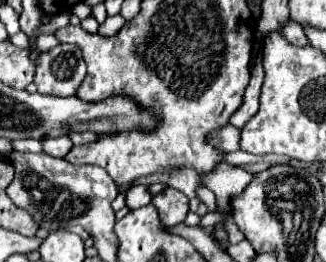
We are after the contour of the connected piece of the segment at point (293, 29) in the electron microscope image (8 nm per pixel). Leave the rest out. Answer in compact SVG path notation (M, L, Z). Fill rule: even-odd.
M288 22L288 26L284 26L284 32L282 32L288 40L290 40L290 44L294 44L294 46L308 46L310 42L308 42L308 38L306 38L306 34L304 34L304 30L300 28L300 24L292 24L292 22Z

